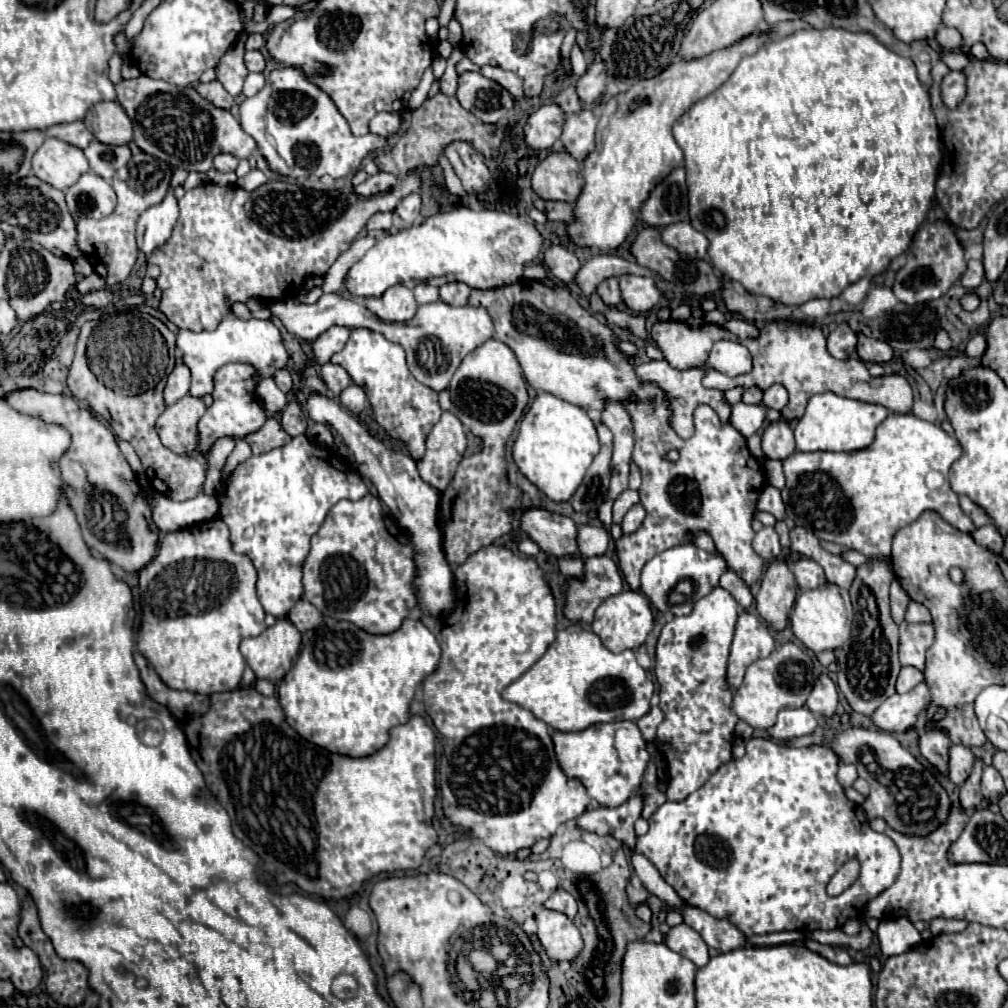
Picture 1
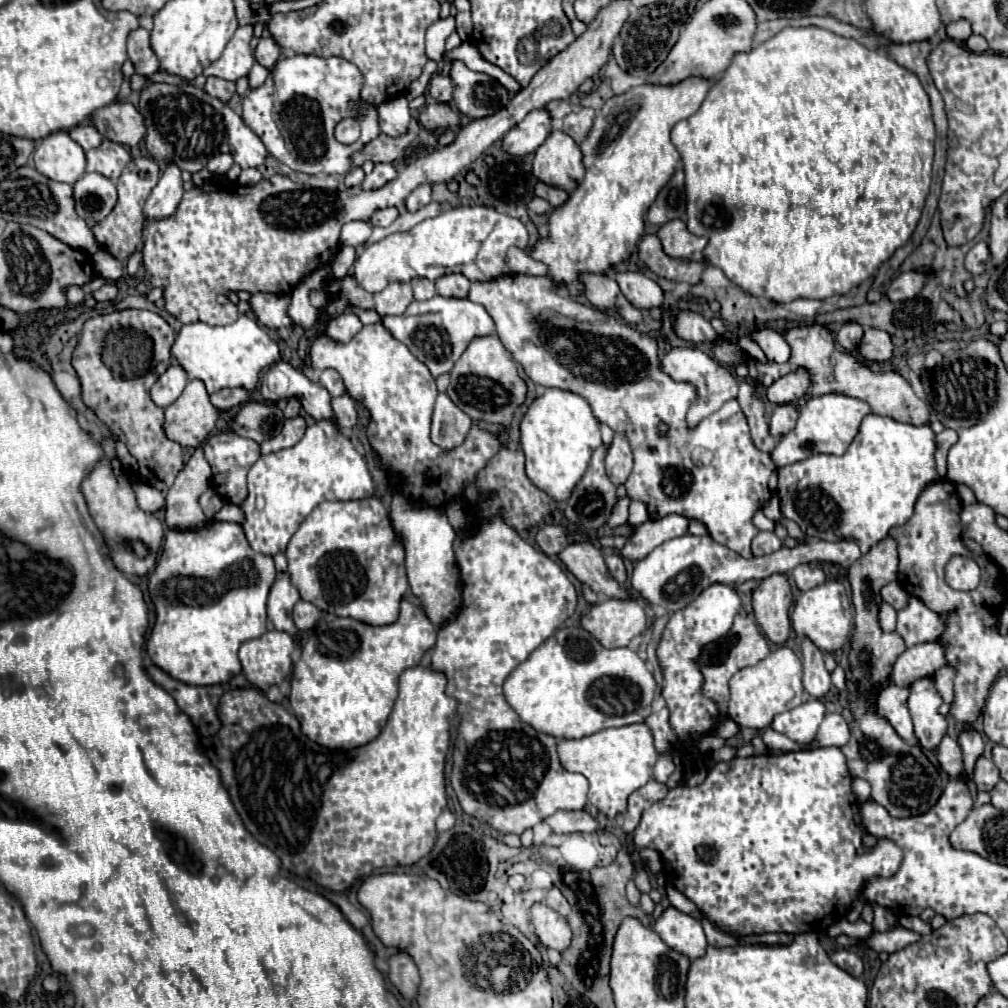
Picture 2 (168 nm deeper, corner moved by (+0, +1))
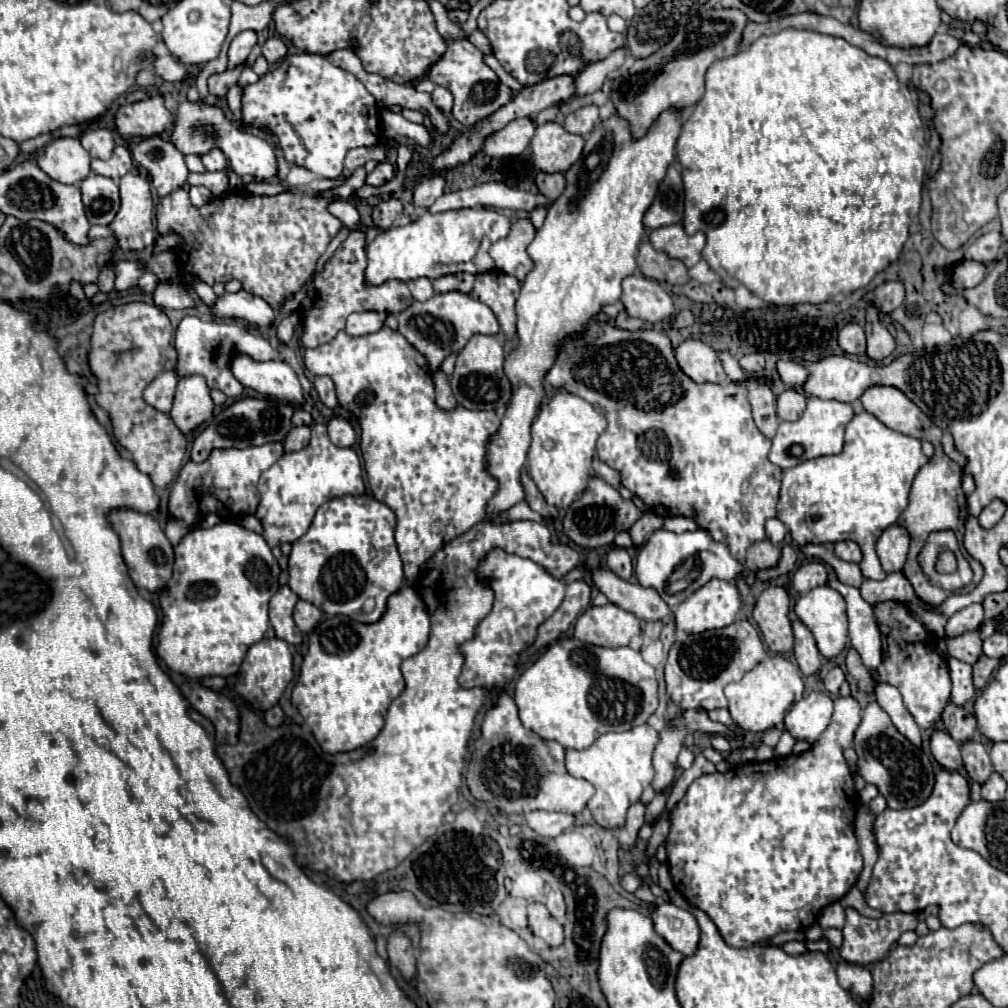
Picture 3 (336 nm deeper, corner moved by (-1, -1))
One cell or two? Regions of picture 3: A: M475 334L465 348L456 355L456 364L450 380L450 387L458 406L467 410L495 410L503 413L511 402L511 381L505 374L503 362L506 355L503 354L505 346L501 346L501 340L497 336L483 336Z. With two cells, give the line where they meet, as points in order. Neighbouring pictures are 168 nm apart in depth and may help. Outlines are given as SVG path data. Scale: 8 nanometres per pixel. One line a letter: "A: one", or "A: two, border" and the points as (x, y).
A: one

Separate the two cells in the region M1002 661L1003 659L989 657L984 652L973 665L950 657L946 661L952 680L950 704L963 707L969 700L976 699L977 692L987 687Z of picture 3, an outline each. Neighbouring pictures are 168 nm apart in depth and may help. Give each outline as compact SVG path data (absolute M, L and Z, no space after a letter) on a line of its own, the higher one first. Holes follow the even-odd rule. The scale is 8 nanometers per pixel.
M984 652L979 655L977 662L972 665L972 686L974 686L976 692L987 687L987 683L992 679L1002 661L1003 659L989 657Z
M952 657L946 662L952 680L949 702L955 706L963 707L969 700L976 699L977 695L974 686L972 686L972 665Z

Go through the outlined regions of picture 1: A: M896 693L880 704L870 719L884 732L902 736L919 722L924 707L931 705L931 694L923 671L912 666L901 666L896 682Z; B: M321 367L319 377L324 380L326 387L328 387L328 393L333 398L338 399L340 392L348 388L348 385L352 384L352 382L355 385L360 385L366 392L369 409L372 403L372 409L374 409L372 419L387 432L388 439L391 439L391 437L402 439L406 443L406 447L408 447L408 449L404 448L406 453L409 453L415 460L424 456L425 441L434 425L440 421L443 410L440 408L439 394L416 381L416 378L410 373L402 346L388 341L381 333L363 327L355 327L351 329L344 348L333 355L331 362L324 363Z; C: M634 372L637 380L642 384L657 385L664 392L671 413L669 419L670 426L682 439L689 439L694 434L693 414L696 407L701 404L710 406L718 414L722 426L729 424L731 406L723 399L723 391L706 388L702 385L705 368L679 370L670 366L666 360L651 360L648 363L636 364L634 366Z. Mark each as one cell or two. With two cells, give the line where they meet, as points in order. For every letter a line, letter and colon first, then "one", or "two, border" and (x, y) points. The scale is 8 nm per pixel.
A: two, border (924, 680), (918, 682), (908, 692), (896, 692)
B: two, border (331, 362), (339, 364), (353, 381)
C: one

